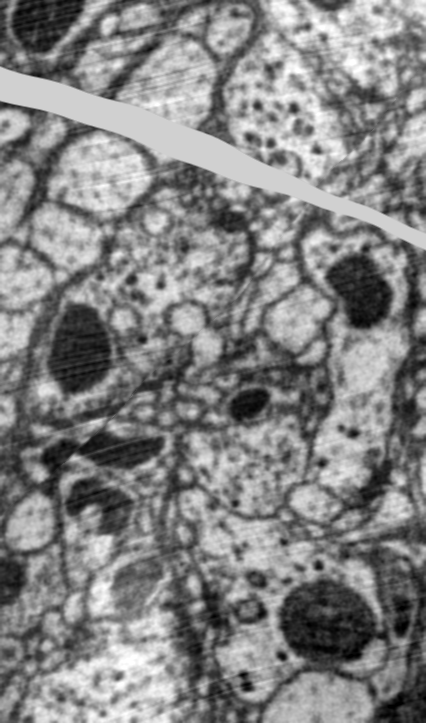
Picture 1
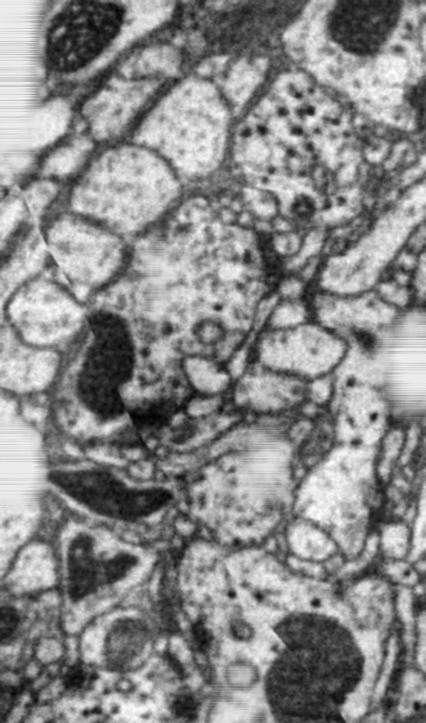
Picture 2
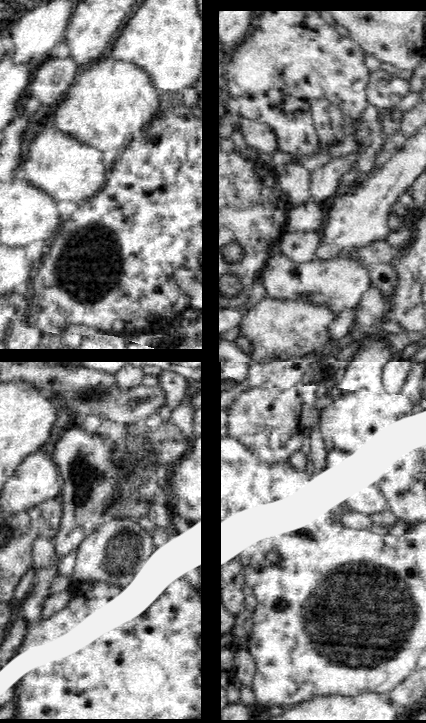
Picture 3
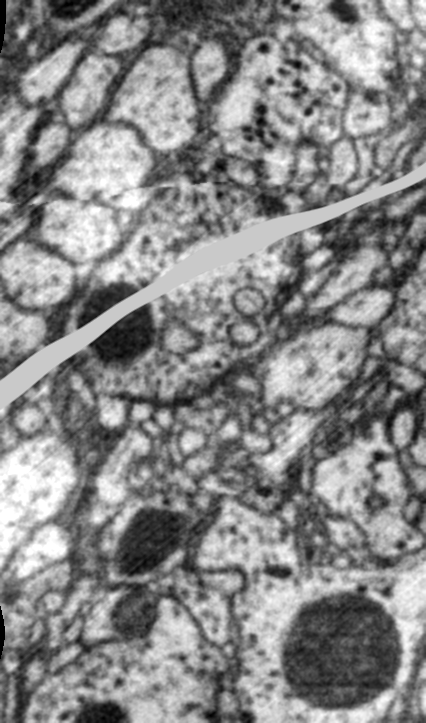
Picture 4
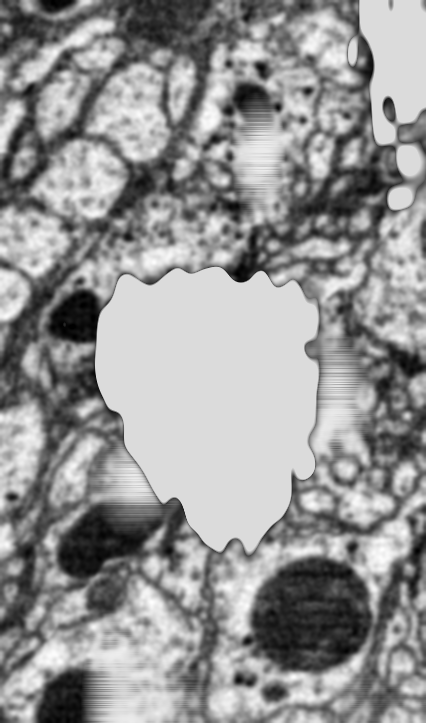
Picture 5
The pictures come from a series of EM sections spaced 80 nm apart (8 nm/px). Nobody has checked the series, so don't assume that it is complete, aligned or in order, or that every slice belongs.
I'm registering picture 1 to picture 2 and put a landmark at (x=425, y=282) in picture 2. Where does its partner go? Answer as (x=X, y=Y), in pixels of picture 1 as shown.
(x=425, y=217)

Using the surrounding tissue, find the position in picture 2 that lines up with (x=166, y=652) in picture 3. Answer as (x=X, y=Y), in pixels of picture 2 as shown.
(x=143, y=722)

